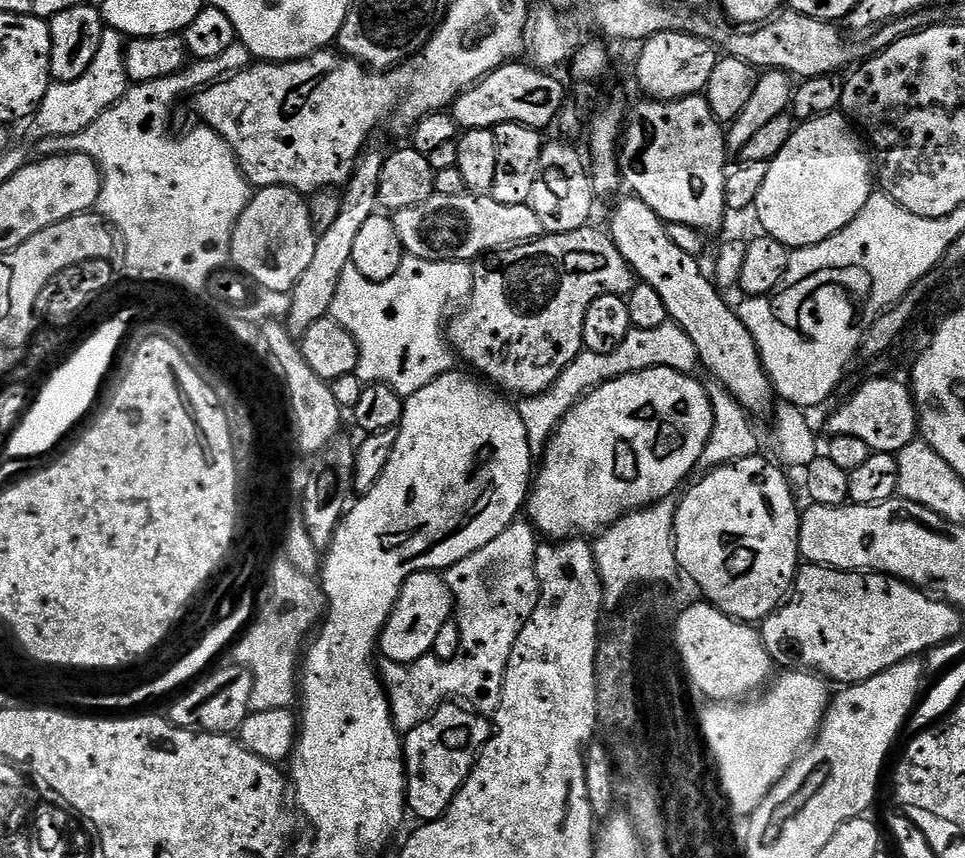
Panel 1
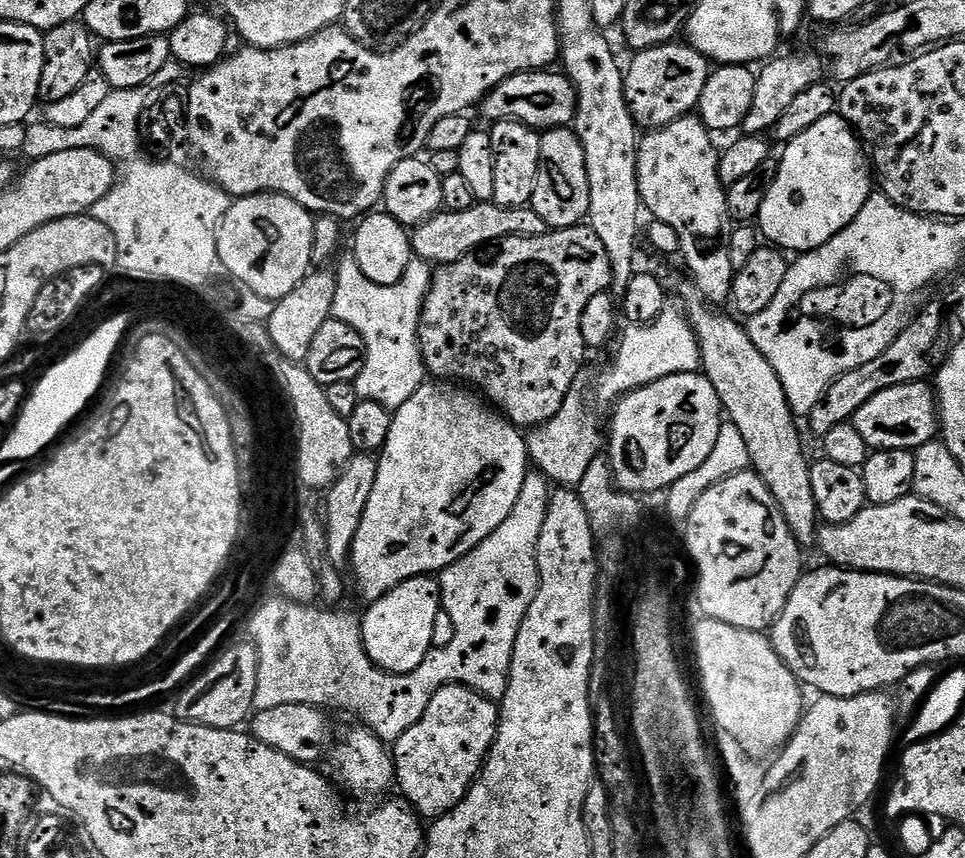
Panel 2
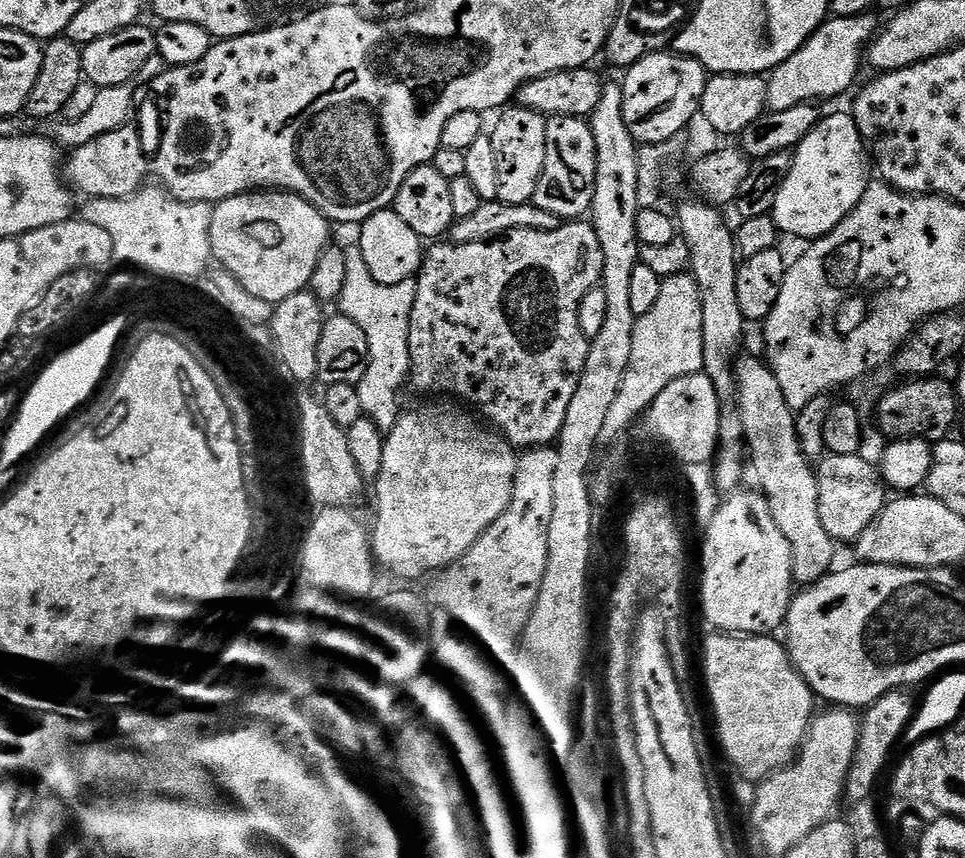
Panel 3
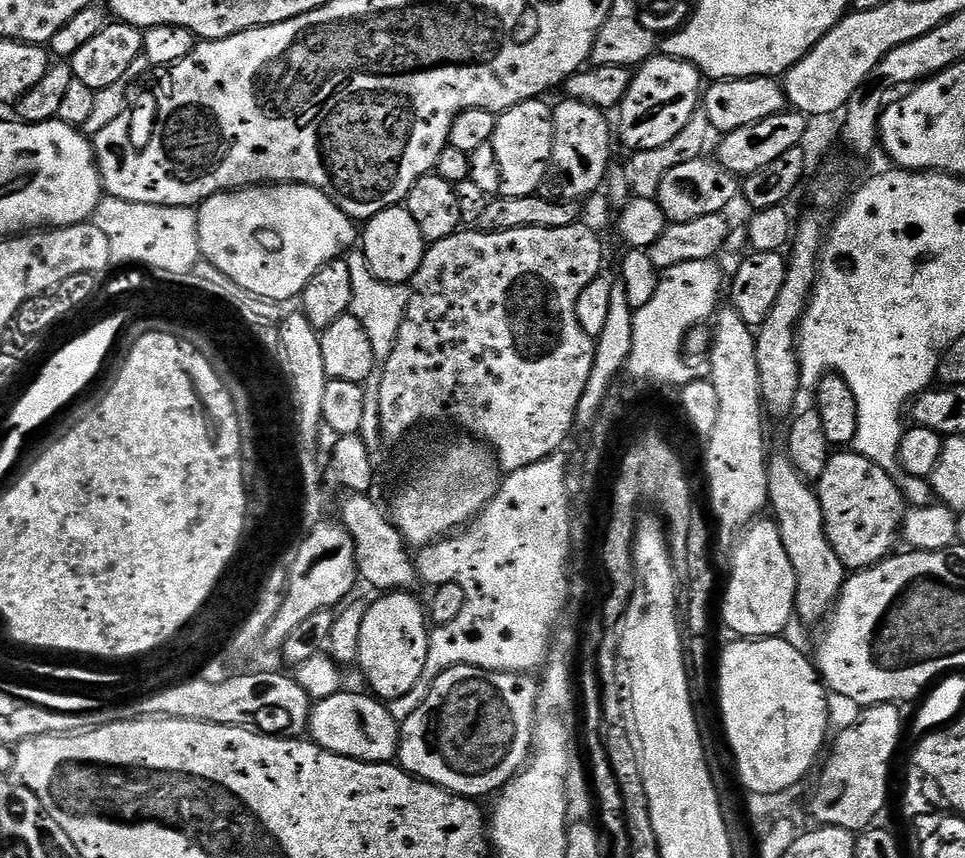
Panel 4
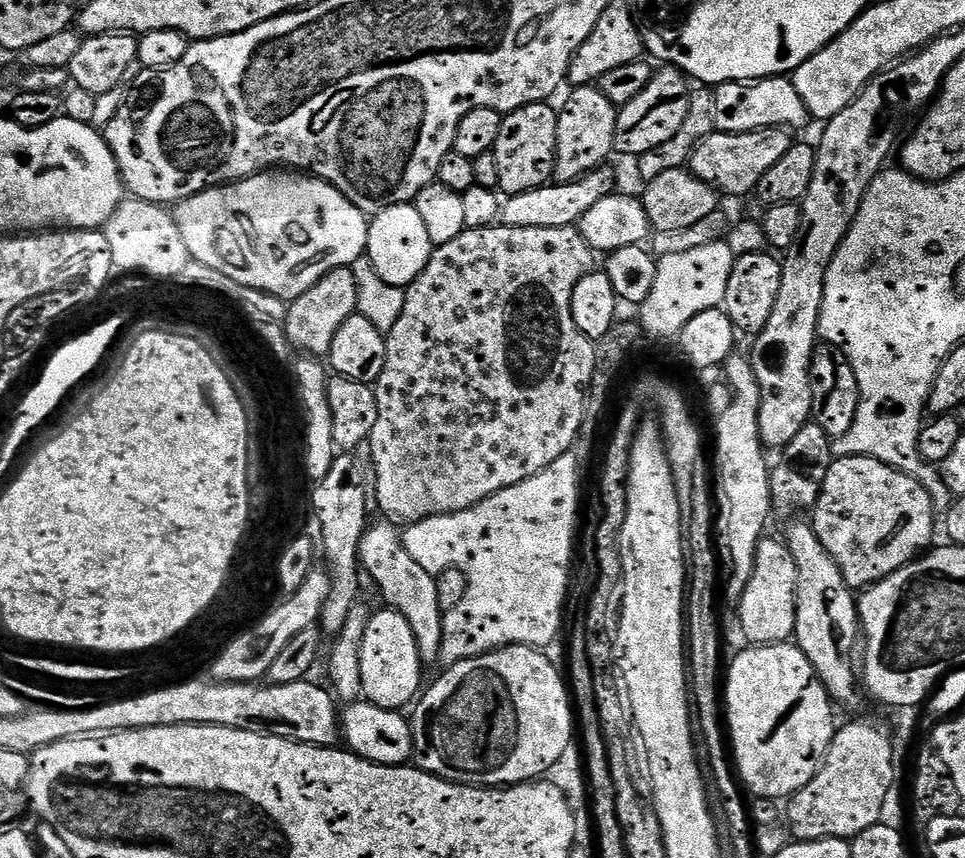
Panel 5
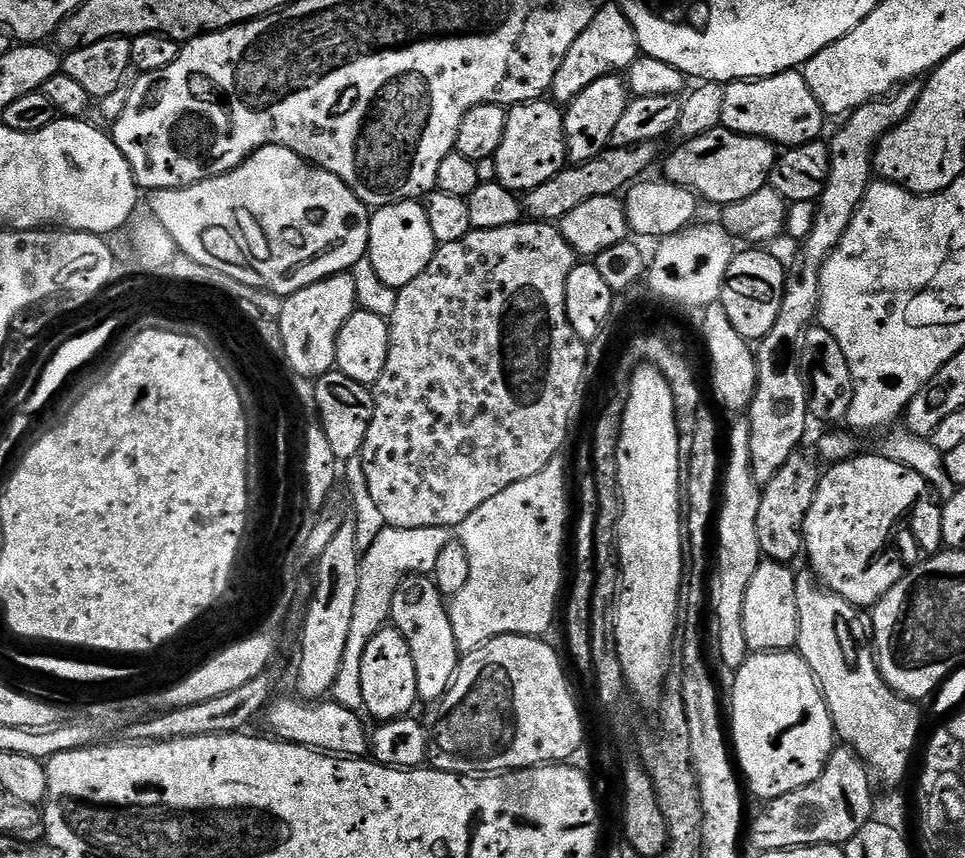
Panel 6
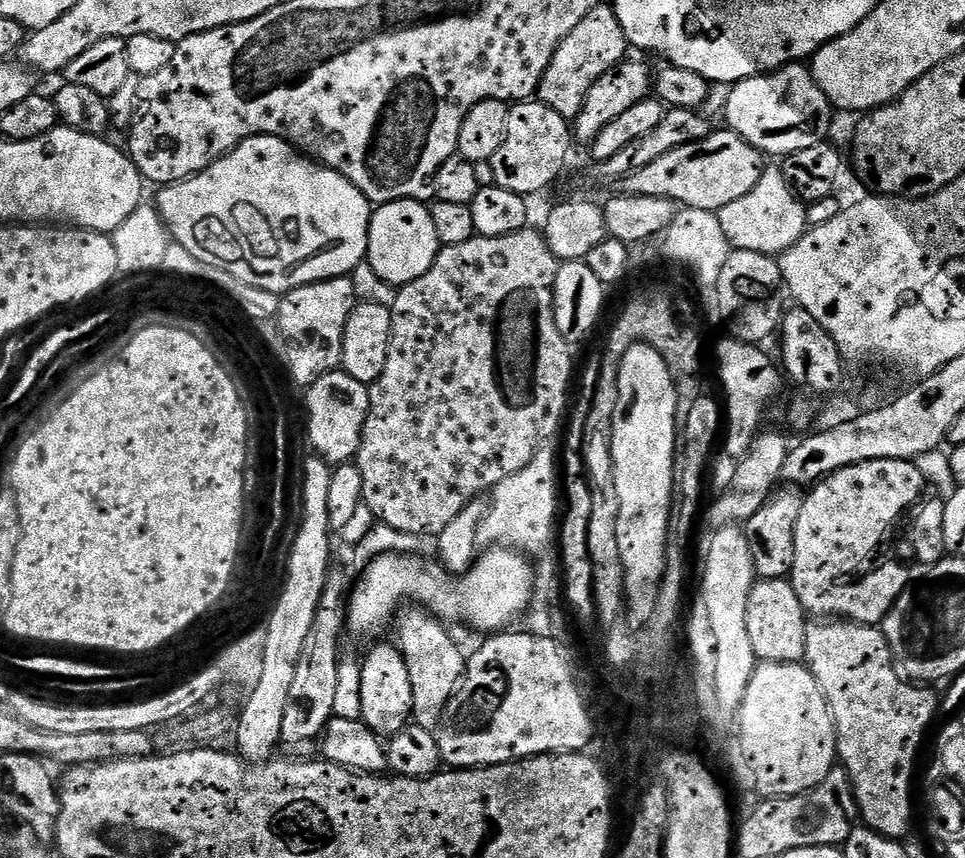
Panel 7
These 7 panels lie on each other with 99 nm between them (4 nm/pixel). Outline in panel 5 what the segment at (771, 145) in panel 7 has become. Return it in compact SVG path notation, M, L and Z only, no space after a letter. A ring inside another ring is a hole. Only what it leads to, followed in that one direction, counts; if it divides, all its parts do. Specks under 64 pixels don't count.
M769 76L766 80L721 84L715 89L713 114L715 131L753 132L759 128L787 128L797 130L810 124L810 117L798 90L794 90L788 76Z

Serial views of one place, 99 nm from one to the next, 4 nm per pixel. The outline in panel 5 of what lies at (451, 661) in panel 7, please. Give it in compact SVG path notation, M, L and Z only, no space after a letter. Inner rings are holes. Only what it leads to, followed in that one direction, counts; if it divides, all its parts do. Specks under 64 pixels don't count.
M392 522L369 523L360 543L360 567L376 583L383 603L396 609L410 622L418 654L425 665L432 664L444 652L444 612L438 604L438 586L432 576L406 551L401 529Z

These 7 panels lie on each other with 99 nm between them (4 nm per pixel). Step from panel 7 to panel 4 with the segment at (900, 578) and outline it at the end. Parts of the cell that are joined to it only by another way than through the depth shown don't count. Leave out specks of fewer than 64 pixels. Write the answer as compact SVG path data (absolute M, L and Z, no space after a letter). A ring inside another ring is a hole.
M840 450L829 455L826 470L818 481L818 495L822 506L824 529L834 554L845 569L873 568L881 560L893 555L902 532L906 501L900 493L897 477L870 462L859 451Z

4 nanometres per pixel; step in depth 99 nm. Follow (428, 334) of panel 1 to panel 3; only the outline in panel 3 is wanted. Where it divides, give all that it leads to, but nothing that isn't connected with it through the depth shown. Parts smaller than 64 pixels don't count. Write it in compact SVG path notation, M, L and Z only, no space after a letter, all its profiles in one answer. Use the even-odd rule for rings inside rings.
M359 246L344 248L346 254L346 284L342 286L342 294L338 301L339 311L358 326L362 326L362 334L366 334L366 342L370 342L370 358L368 369L358 385L358 394L362 397L362 410L366 416L385 434L392 431L396 421L402 415L400 408L400 391L410 377L410 310L416 297L415 279L397 284L383 284L370 274L366 266L366 258L362 258Z

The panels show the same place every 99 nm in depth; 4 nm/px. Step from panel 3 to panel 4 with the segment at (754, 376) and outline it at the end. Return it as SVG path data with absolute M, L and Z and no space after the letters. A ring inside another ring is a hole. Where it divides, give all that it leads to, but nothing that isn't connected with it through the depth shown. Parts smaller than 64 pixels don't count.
M773 455L768 461L768 502L782 546L786 546L786 558L790 558L790 566L794 566L795 615L799 619L801 616L808 624L815 620L823 621L831 613L836 597L844 588L846 569L828 541L817 489L798 474L787 455Z

